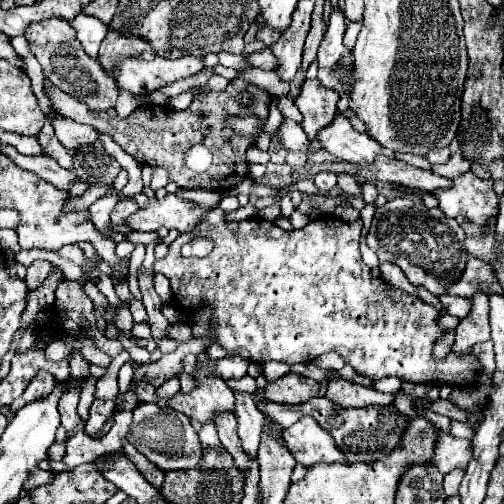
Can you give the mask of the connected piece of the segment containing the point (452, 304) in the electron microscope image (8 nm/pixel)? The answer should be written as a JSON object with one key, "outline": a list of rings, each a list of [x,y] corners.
{"outline":[[[444,295],[440,297],[442,305],[446,307],[446,311],[450,315],[456,315],[456,317],[468,317],[470,315],[470,309],[472,309],[472,301],[464,299],[464,297],[458,297],[458,295]]]}

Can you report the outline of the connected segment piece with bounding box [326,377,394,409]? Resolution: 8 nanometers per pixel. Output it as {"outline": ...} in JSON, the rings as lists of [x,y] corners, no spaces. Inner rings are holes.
{"outline":[[[330,379],[326,397],[338,407],[368,407],[368,405],[392,405],[394,395],[384,395],[364,385],[356,385],[346,379]]]}

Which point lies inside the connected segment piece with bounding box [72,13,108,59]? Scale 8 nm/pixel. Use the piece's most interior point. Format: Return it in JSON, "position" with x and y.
{"position":[91,31]}

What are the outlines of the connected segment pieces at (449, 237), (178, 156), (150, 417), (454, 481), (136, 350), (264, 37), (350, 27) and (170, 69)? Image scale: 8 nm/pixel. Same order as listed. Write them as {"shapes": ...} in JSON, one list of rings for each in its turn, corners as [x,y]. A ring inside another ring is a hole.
{"shapes":[[[[396,197],[376,209],[366,243],[378,255],[380,263],[396,263],[414,287],[424,287],[434,297],[440,297],[448,291],[450,285],[460,281],[466,269],[468,253],[464,247],[464,239],[466,235],[462,227],[454,219],[446,217],[440,207],[428,209],[422,201]]],[[[234,79],[230,81],[228,89],[224,91],[204,91],[200,93],[192,105],[184,111],[176,111],[168,105],[140,105],[136,107],[136,111],[132,111],[126,119],[120,119],[116,115],[114,109],[106,109],[106,111],[94,111],[88,105],[84,105],[82,101],[78,101],[76,97],[56,89],[56,87],[44,87],[44,93],[48,95],[52,107],[56,113],[60,113],[62,117],[74,119],[76,123],[84,123],[90,125],[94,129],[98,129],[100,133],[110,135],[128,155],[132,155],[140,165],[158,165],[164,167],[168,171],[168,179],[174,181],[180,189],[210,189],[210,191],[228,191],[228,183],[230,189],[238,183],[242,183],[248,177],[248,161],[246,161],[246,151],[250,145],[254,145],[254,137],[244,137],[238,135],[236,131],[232,131],[226,125],[226,115],[236,115],[236,117],[246,117],[248,113],[254,113],[262,123],[266,123],[266,117],[270,113],[270,95],[248,83],[242,79]],[[246,89],[252,93],[254,103],[250,109],[244,109],[238,105],[236,95]],[[196,143],[204,143],[210,153],[214,155],[212,167],[204,173],[196,173],[190,171],[184,165],[184,155],[186,151],[196,145]]],[[[142,403],[134,409],[134,419],[126,439],[132,441],[132,445],[136,445],[136,449],[142,455],[146,455],[148,461],[158,465],[162,471],[192,469],[192,465],[200,461],[200,453],[202,453],[198,434],[191,425],[190,419],[168,407],[158,407],[156,403]]],[[[448,473],[448,475],[444,475],[444,492],[447,497],[458,495],[458,485],[460,485],[462,477],[464,477],[464,473]]],[[[124,335],[120,337],[120,343],[129,352],[131,360],[140,364],[149,363],[150,353],[146,348],[138,347],[135,344],[132,345],[132,342],[126,339]]],[[[264,26],[258,31],[256,39],[262,41],[266,47],[270,47],[280,38],[282,33],[282,31],[270,29],[270,27]]],[[[353,22],[347,25],[343,42],[349,50],[353,49],[357,37],[361,31],[361,28],[362,28],[362,22]]],[[[182,57],[182,59],[152,59],[152,61],[122,61],[116,65],[118,85],[136,95],[144,95],[146,91],[158,91],[164,85],[170,85],[178,79],[196,75],[204,69],[202,59]]]]}

